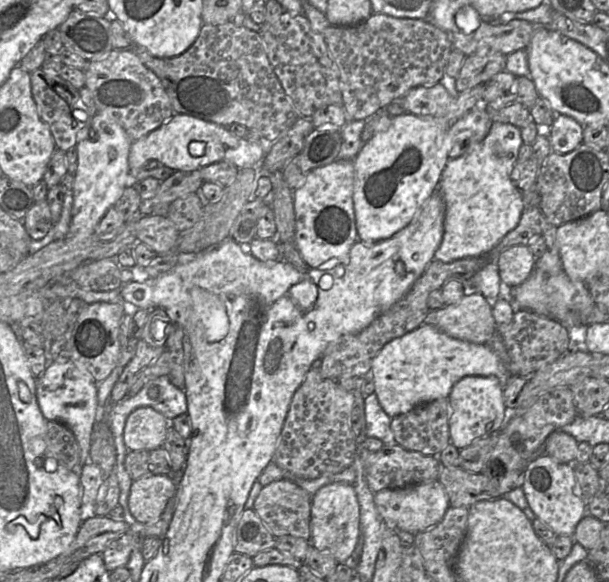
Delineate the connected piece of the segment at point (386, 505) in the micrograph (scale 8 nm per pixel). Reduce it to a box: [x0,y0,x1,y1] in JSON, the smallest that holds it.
[374,480,450,535]

